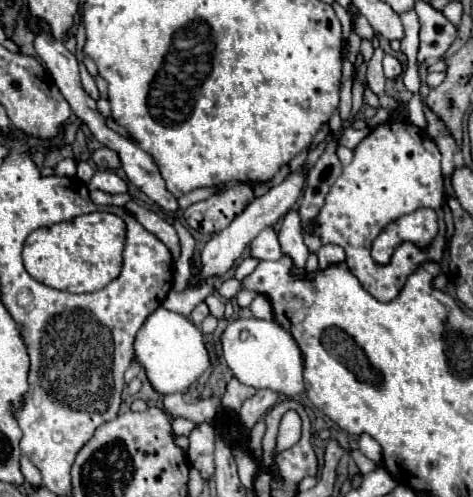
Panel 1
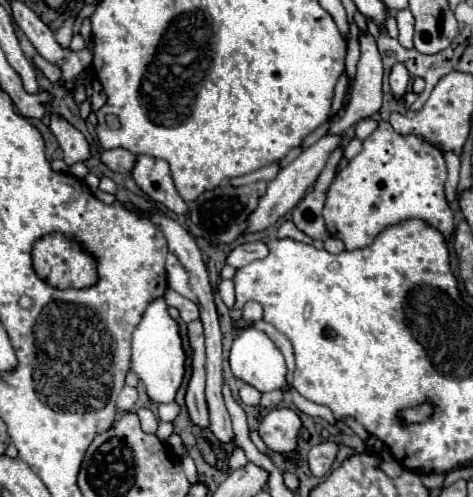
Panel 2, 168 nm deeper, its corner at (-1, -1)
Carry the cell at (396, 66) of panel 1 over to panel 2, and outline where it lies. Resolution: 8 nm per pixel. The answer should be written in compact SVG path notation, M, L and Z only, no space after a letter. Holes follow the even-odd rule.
M396 63L396 65L392 67L392 73L390 73L392 93L394 93L394 95L404 95L404 93L406 93L406 85L408 85L408 71L404 69L404 65Z

